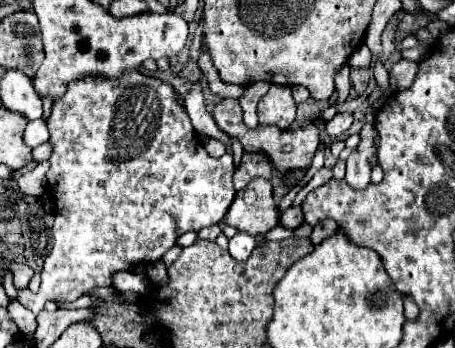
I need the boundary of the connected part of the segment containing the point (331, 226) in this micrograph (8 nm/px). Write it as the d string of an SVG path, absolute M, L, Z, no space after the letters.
M327 219L327 221L321 221L319 225L315 225L313 233L311 233L311 243L313 245L319 245L321 241L333 237L337 233L337 223L333 219Z

